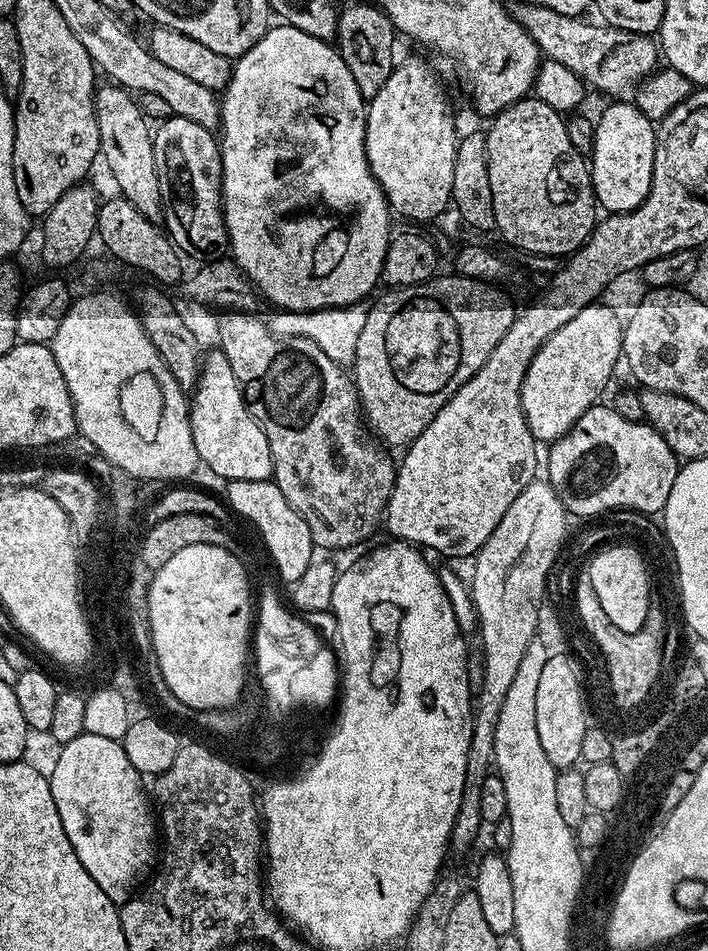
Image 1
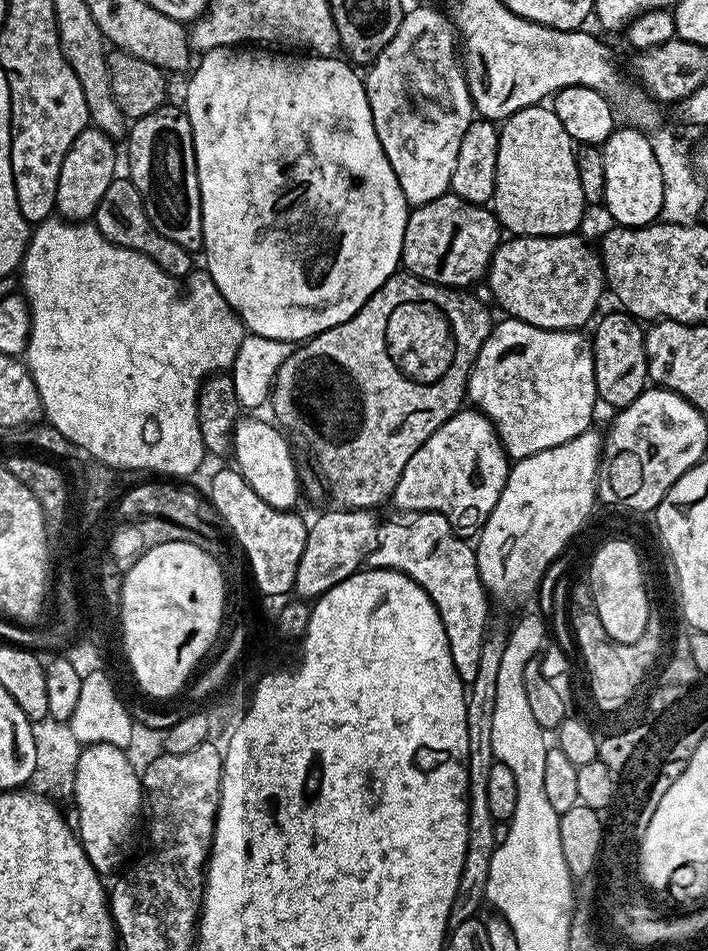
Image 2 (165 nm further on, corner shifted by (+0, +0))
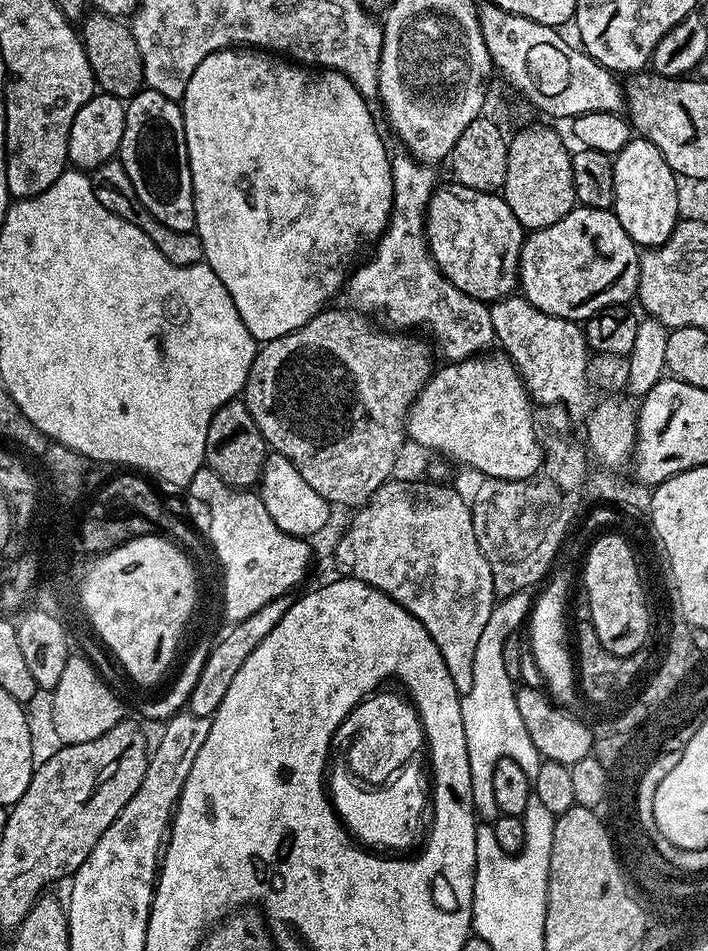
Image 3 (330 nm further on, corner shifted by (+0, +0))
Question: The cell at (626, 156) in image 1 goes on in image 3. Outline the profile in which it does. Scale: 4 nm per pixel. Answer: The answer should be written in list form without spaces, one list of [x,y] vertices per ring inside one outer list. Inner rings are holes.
[[[633,138],[620,152],[615,153],[612,169],[614,170],[614,202],[611,211],[615,212],[622,230],[641,249],[656,248],[664,244],[681,219],[679,212],[678,177],[670,170],[662,150],[654,142],[643,138]]]

